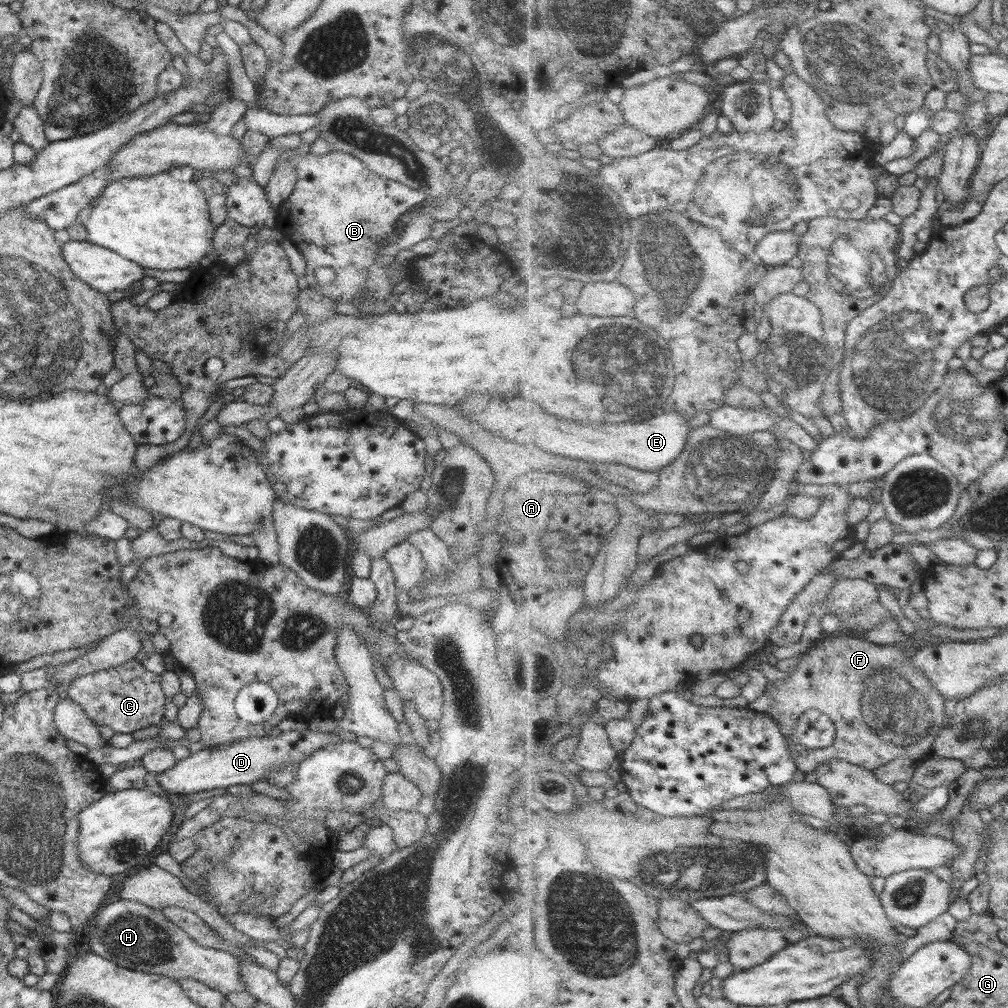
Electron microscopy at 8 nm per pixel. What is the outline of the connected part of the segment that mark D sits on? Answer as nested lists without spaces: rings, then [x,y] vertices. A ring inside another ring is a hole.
[[[307,728],[301,731],[273,732],[261,738],[249,735],[235,742],[207,747],[191,753],[186,758],[175,760],[167,770],[155,775],[155,782],[164,792],[178,796],[199,792],[199,790],[225,789],[233,784],[251,785],[254,781],[260,780],[263,773],[271,769],[278,769],[283,763],[296,762],[299,764],[313,750],[325,745],[340,743],[341,741],[332,733],[335,731],[319,733],[319,731],[310,731]]]

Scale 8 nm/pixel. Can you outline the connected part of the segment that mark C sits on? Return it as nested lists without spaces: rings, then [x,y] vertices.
[[[137,660],[121,666],[97,671],[71,681],[66,688],[67,698],[76,702],[97,727],[108,726],[113,733],[132,733],[161,722],[167,699],[160,687],[160,676],[147,672]]]

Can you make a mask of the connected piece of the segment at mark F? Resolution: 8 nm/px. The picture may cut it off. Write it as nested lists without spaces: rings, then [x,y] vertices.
[[[833,634],[826,636],[819,645],[813,646],[807,652],[802,654],[800,662],[794,672],[788,674],[787,678],[781,681],[767,683],[766,691],[776,700],[776,704],[770,708],[770,715],[777,720],[779,728],[783,730],[786,736],[794,734],[795,727],[798,725],[800,716],[811,709],[819,709],[821,712],[828,714],[831,720],[835,723],[837,732],[834,744],[827,748],[807,749],[805,747],[791,745],[790,749],[794,752],[794,759],[797,762],[798,770],[804,774],[812,773],[816,768],[828,760],[838,758],[846,760],[851,764],[859,765],[867,770],[874,771],[876,768],[882,767],[884,764],[889,764],[892,760],[897,760],[900,756],[928,756],[928,752],[934,747],[932,744],[938,740],[938,734],[944,727],[944,716],[946,713],[946,699],[938,688],[931,684],[931,680],[925,676],[923,672],[915,663],[912,657],[907,657],[905,651],[895,645],[880,645],[875,644],[873,641],[867,640],[863,635],[851,634]]]

